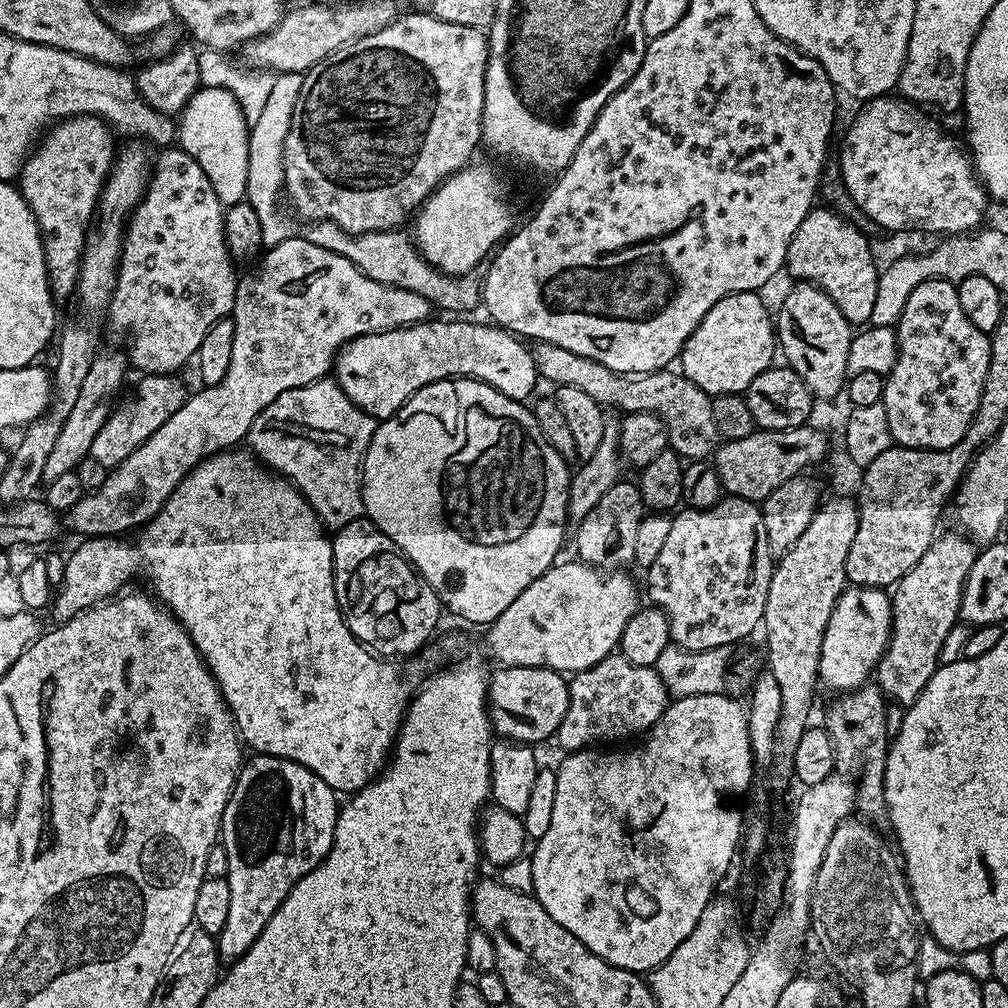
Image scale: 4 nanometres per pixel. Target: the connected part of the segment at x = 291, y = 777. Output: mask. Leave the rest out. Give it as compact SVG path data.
M256 754L251 758L253 760L249 764L247 761L236 775L236 785L226 802L220 823L219 839L229 862L226 879L230 886L230 911L226 926L222 926L218 937L218 955L224 962L236 961L250 950L250 946L254 946L258 934L262 934L266 922L270 922L274 910L282 906L292 887L324 861L334 842L336 829L338 796L330 786L326 786L326 782L322 782L322 778L318 778L318 774L306 770L306 766L298 762L277 756Z

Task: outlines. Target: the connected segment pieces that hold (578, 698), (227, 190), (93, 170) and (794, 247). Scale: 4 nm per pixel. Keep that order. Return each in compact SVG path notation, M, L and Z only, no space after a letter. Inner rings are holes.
M621 654L607 656L571 677L566 718L562 718L558 726L555 743L560 743L565 753L570 753L607 745L604 744L607 740L639 737L664 716L669 703L668 691L655 667L632 665Z
M201 87L178 117L179 147L202 166L202 174L210 178L214 194L225 206L243 201L248 190L248 127L237 93L227 88Z
M69 116L53 123L43 133L20 170L18 187L40 227L53 297L71 297L76 291L80 255L84 253L84 242L98 208L100 191L118 151L111 131L113 129L101 117Z
M813 207L806 214L802 226L794 234L794 238L788 247L788 258L786 261L786 272L789 272L796 282L807 282L816 285L829 296L842 310L842 314L853 326L864 326L869 323L874 314L874 294L878 294L878 267L876 260L872 257L872 248L869 237L856 229L855 223L847 215L841 214L831 207Z

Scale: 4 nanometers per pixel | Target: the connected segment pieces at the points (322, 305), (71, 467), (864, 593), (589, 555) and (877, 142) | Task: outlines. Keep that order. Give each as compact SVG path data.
M293 234L281 244L275 244L259 257L260 268L252 268L239 277L234 306L230 319L234 322L234 350L230 350L230 370L222 382L201 387L185 399L184 404L130 458L117 468L111 469L100 489L85 494L67 513L66 520L72 523L80 538L93 536L120 536L139 530L150 523L164 510L170 494L208 456L231 449L245 439L258 414L286 390L301 388L315 380L323 380L333 371L336 354L354 338L385 332L395 328L406 328L410 324L422 324L433 315L434 305L422 294L386 286L374 282L342 254L314 246L303 235Z
M100 350L97 351L94 362L90 362L90 371L82 382L78 402L74 402L74 410L70 410L70 418L66 418L58 439L54 441L54 446L50 450L49 456L46 457L46 466L42 469L45 485L54 482L54 478L59 478L62 474L75 472L82 460L90 456L94 438L98 434L98 430L102 430L102 426L110 415L110 407L108 408L108 404L104 400L110 399L119 390L124 375L130 372L129 361L121 353L120 356L116 352Z
M855 586L845 587L844 593L838 598L836 603L837 609L844 608L844 688L848 690L855 690L865 683L875 673L877 664L884 659L884 652L888 649L888 635L892 632L892 602L889 593L882 588L858 588Z
M627 478L621 479L602 498L598 498L598 506L582 518L582 522L574 530L576 536L576 552L583 563L589 564L591 568L601 570L624 570L634 561L634 545L638 522L646 514L644 499L639 487L632 484Z
M896 94L887 96L877 96L874 100L869 100L861 107L856 116L851 117L848 133L844 136L844 145L840 148L840 176L842 186L850 194L853 205L857 209L861 208L863 215L867 219L874 221L877 229L889 228L892 232L940 232L939 234L967 234L981 227L980 219L984 216L984 211L990 205L990 197L985 192L981 181L978 179L967 151L952 136L947 136L934 121L928 116L923 116L921 109L911 101L901 98Z

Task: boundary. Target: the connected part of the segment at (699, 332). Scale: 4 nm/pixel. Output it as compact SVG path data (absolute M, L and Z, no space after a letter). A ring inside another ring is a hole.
M759 291L738 292L714 302L702 322L698 322L694 334L686 338L678 357L679 371L706 395L744 394L756 375L773 367L772 359L778 356L778 337L773 313L768 313L760 295Z

